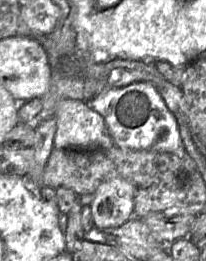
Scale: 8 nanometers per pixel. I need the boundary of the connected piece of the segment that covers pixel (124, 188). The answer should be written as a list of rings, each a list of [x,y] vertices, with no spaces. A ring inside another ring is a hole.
[[[113,178],[99,185],[91,196],[94,227],[99,230],[116,228],[134,216],[135,190],[122,178]]]

